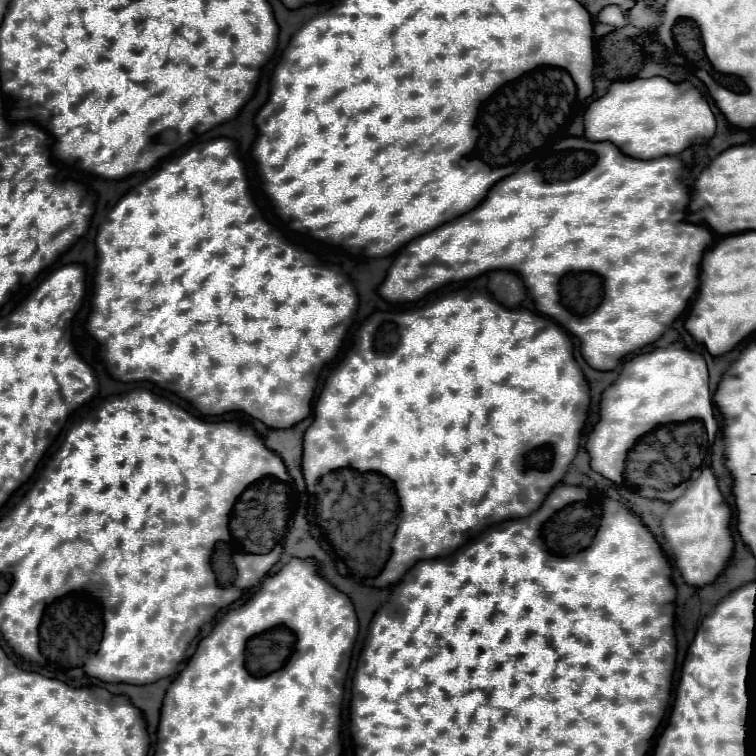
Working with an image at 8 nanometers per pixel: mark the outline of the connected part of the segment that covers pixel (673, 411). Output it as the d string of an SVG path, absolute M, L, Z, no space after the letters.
M674 343L666 349L640 353L626 361L620 377L602 393L600 421L586 441L592 469L622 485L626 455L640 435L652 431L658 425L682 423L688 419L700 419L704 431L708 431L706 417L714 417L708 381L710 377L704 355Z

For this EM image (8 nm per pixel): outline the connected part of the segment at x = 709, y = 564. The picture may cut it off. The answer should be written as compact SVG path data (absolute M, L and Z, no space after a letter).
M704 467L702 473L686 489L686 493L672 503L668 515L662 519L664 537L672 549L676 567L680 569L688 585L704 587L712 583L726 567L734 551L730 521L732 521L732 507L726 503L726 497L720 493L718 479L712 473L712 469Z

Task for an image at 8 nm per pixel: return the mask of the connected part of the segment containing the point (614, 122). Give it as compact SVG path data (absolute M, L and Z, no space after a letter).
M666 77L616 81L604 97L596 99L584 113L586 137L612 141L624 153L640 159L680 155L694 139L710 139L716 133L716 115L704 95L690 83L672 83Z

